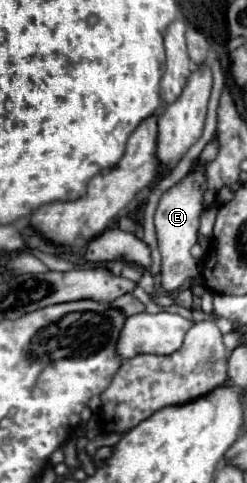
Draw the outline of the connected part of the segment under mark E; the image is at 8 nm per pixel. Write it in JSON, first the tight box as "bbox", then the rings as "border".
{"bbox":[155,167,205,291],"border":[[[197,167],[183,181],[173,185],[163,193],[157,211],[155,211],[155,229],[157,229],[157,247],[161,253],[161,287],[165,291],[181,289],[189,279],[199,275],[199,261],[191,255],[191,247],[197,243],[199,217],[203,213],[203,193],[205,193],[205,175]]]}

